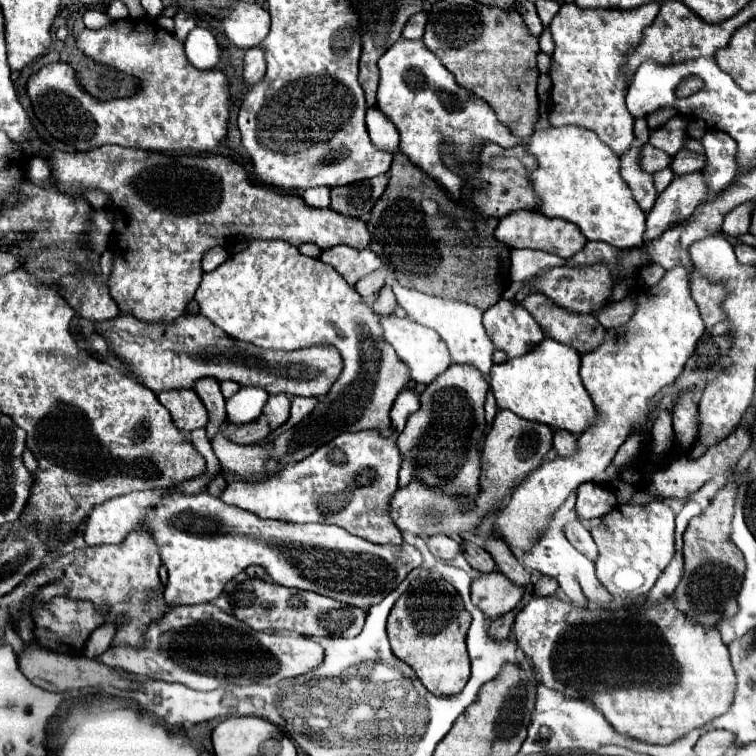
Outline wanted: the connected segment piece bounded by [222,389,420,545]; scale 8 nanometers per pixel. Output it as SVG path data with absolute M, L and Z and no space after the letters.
M404 389L392 405L392 435L384 437L380 431L340 433L330 443L316 449L310 457L286 465L278 477L270 475L266 481L248 485L232 481L222 491L222 501L262 519L282 519L298 523L334 523L352 535L372 543L402 543L402 533L392 525L388 501L398 489L398 469L402 455L396 447L398 435L404 431L410 413L418 411L420 399L414 389Z

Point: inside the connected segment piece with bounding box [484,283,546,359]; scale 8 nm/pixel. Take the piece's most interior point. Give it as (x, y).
(511, 328)

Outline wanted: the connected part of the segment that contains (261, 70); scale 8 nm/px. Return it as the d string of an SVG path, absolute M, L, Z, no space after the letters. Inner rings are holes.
M252 47L246 51L244 57L244 79L248 87L260 83L266 73L266 61L264 61L264 51L260 47Z

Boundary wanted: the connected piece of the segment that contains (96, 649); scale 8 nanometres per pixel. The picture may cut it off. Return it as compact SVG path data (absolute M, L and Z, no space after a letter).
M102 625L102 627L98 627L98 629L90 635L90 639L88 639L84 655L90 657L90 659L100 657L100 655L110 647L112 637L114 637L114 625Z

